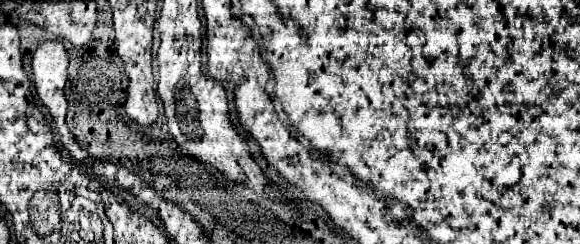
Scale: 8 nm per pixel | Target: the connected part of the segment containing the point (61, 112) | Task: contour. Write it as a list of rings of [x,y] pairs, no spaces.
[[[45,40],[35,50],[33,60],[31,60],[31,68],[33,68],[35,92],[41,98],[41,102],[47,106],[47,110],[49,110],[53,122],[55,122],[61,146],[73,156],[73,160],[81,160],[81,146],[77,144],[75,136],[67,128],[67,120],[65,120],[67,118],[67,108],[69,108],[69,102],[67,102],[65,94],[63,94],[63,88],[65,88],[65,82],[67,82],[67,50],[65,50],[65,46],[61,42],[57,42],[57,40]]]

